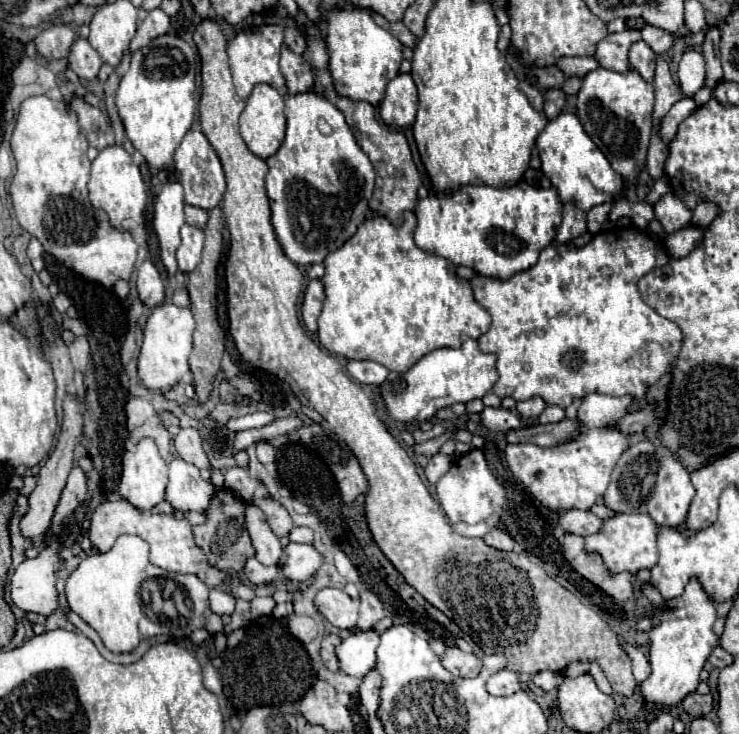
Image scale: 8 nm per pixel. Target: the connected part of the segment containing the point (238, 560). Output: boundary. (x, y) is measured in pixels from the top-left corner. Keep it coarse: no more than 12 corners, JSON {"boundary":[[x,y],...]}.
{"boundary":[[230,489],[212,497],[208,521],[192,527],[212,567],[228,573],[230,595],[252,601],[240,583],[256,553],[244,501]]}

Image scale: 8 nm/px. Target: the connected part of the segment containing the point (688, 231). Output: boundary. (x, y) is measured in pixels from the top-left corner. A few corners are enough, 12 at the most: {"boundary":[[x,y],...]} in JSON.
{"boundary":[[684,227],[666,239],[670,257],[686,257],[704,229]]}

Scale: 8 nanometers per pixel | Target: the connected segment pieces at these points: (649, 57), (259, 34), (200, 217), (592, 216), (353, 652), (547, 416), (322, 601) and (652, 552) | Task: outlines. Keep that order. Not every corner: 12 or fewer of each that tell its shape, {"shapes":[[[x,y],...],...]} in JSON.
{"shapes":[[[644,41],[630,47],[632,69],[654,81],[656,53]],[[284,29],[240,31],[228,45],[236,91],[268,83],[282,95],[278,69]],[[184,207],[186,223],[194,227],[204,227],[208,213],[204,209]],[[612,203],[588,211],[588,231],[598,233],[610,215]],[[352,633],[336,649],[340,671],[364,677],[376,665],[378,633]],[[554,405],[546,407],[538,421],[558,423],[564,411]],[[340,589],[318,591],[314,605],[338,629],[358,621],[358,601]],[[616,513],[586,537],[612,573],[652,569],[656,523]]]}

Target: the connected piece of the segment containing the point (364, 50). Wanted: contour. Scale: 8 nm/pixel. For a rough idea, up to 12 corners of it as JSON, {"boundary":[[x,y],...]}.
{"boundary":[[332,9],[338,95],[380,105],[402,43],[368,9]]}

